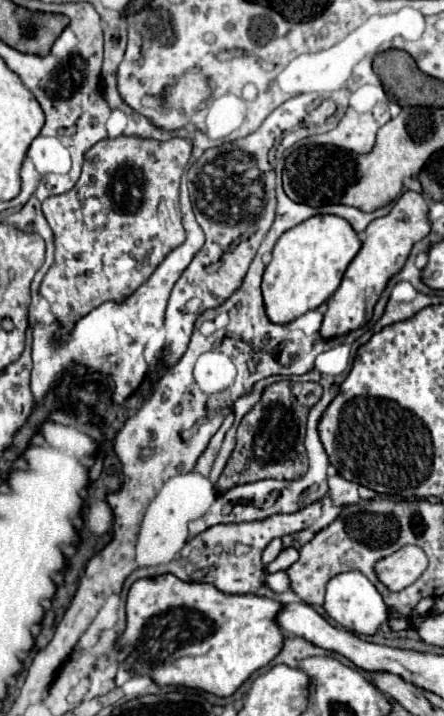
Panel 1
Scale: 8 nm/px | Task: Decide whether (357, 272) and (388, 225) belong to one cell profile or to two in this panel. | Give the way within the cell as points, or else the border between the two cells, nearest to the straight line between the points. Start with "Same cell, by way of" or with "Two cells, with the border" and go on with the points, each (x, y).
Same cell, by way of (374, 248)

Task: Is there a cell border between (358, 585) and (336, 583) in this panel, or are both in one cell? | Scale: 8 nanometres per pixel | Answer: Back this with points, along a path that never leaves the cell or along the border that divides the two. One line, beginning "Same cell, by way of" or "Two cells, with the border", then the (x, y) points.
Same cell, by way of (346, 587)

